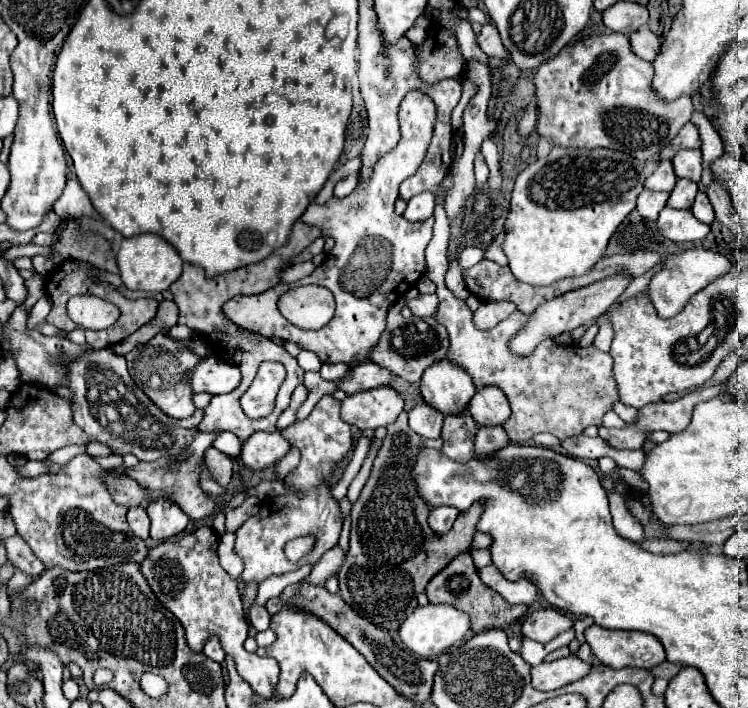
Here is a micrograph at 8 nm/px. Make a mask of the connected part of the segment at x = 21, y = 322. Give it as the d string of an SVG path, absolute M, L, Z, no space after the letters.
M34 276L30 280L25 281L25 286L28 290L28 300L24 306L18 306L10 318L8 324L4 324L4 336L10 338L10 346L12 346L12 352L14 352L14 360L16 360L16 366L22 374L22 380L26 384L42 384L46 388L56 388L56 386L68 386L68 364L76 358L80 358L82 354L86 352L94 352L92 346L88 344L72 344L70 340L66 338L58 338L58 336L42 336L38 330L28 330L26 326L26 320L28 320L28 310L34 306L34 302L38 298L44 296L44 282L42 282L42 276Z

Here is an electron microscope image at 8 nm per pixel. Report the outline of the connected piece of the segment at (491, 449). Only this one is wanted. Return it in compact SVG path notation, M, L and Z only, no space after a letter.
M482 426L476 432L476 454L478 458L492 458L492 454L496 454L496 450L502 450L504 446L510 444L506 432L502 426Z

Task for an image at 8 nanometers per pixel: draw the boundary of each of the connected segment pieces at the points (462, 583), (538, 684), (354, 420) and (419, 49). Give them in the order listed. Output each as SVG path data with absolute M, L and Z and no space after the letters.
M470 552L458 554L444 570L440 570L440 574L436 574L426 586L426 594L432 604L450 604L450 606L456 606L458 610L464 610L470 616L470 628L476 632L490 630L490 628L504 628L512 624L516 618L524 616L528 610L524 604L510 606L498 592L486 586L478 576L478 570L472 562Z
M578 656L560 658L554 662L542 662L532 668L532 686L536 690L556 690L564 684L576 682L590 672L592 664L582 662Z
M380 386L348 396L342 402L340 418L360 430L376 430L392 424L402 410L404 398L394 388Z
M432 24L428 30L426 42L414 46L418 78L428 84L436 84L444 78L460 80L466 70L466 60L460 54L456 38L442 28L440 24Z

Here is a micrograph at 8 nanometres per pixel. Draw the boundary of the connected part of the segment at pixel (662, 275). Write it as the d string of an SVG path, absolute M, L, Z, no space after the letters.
M692 248L692 250L666 258L662 272L658 272L648 286L650 300L656 308L656 312L660 314L660 318L676 316L696 292L700 292L704 286L708 286L708 282L714 282L716 278L720 278L720 274L726 274L730 270L730 266L732 264L722 254L704 250L704 248Z

